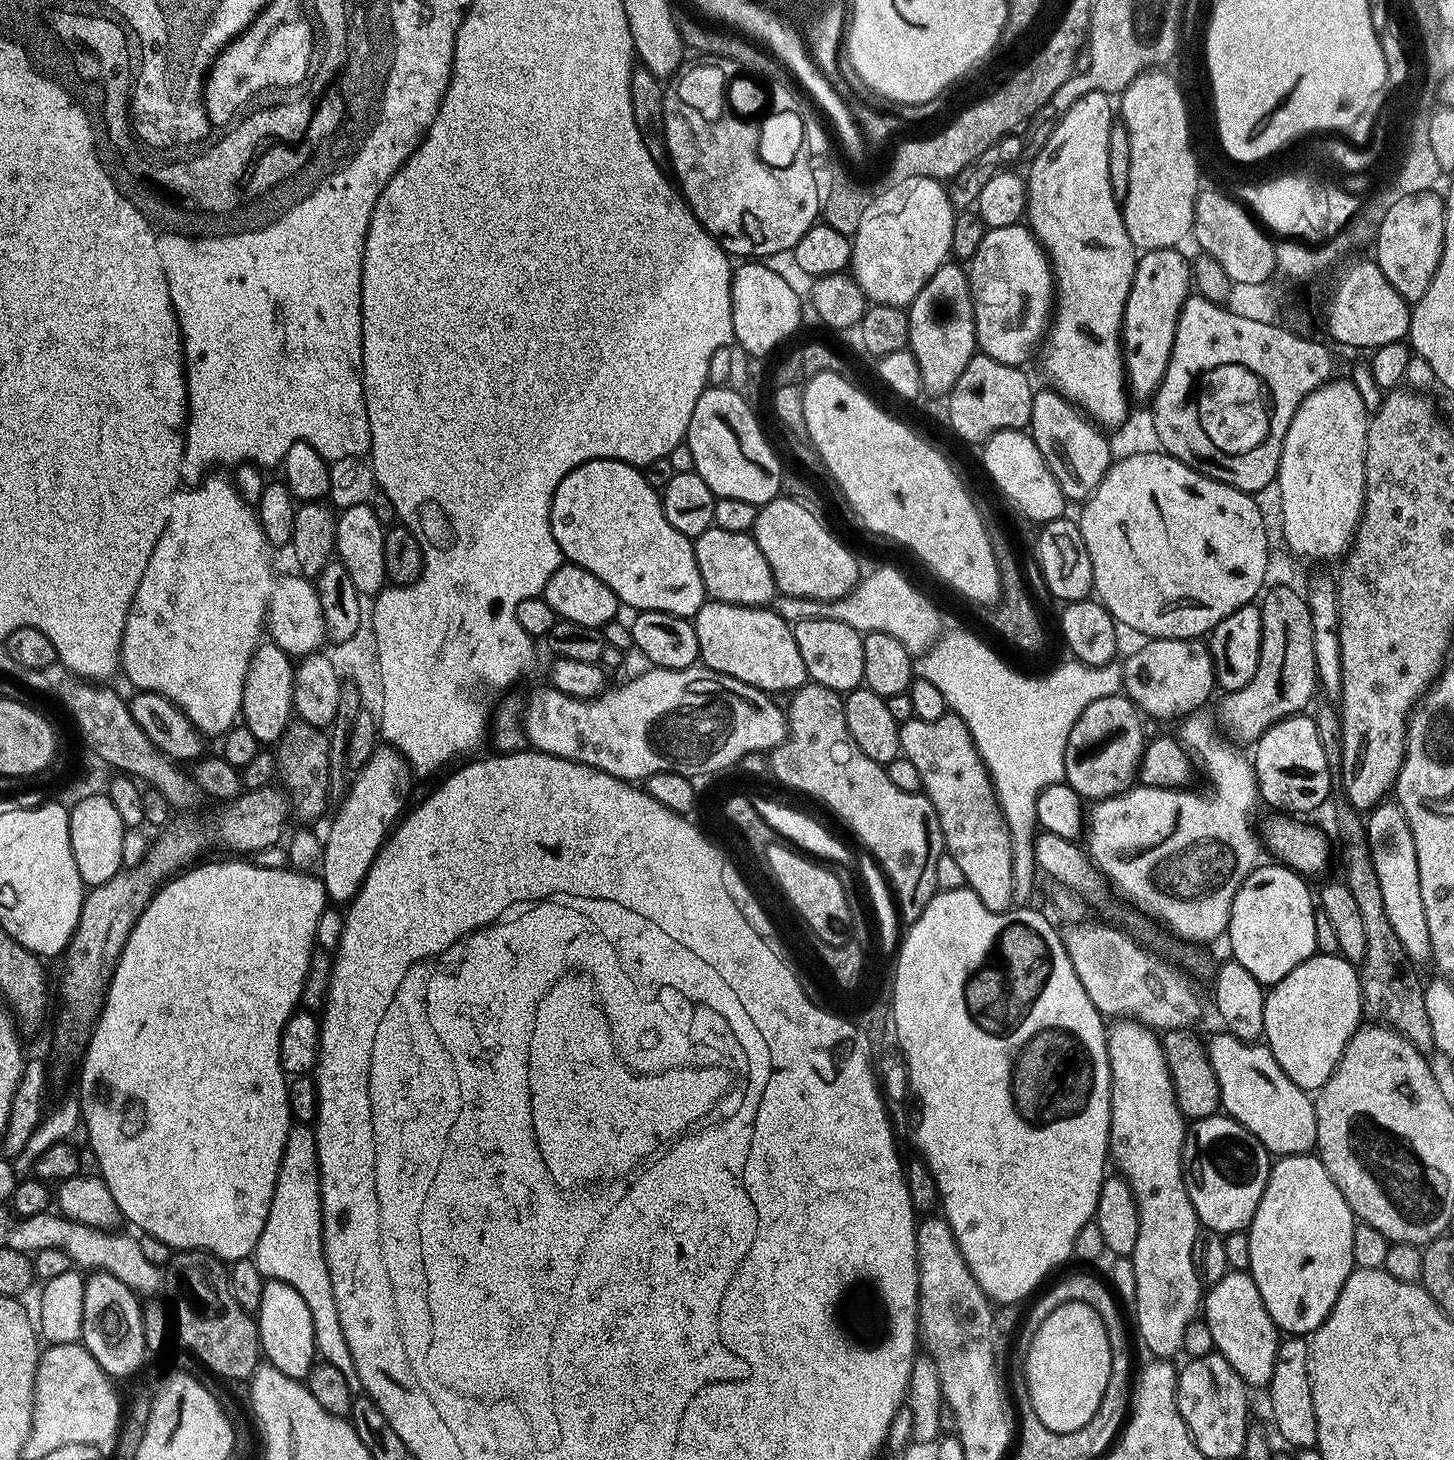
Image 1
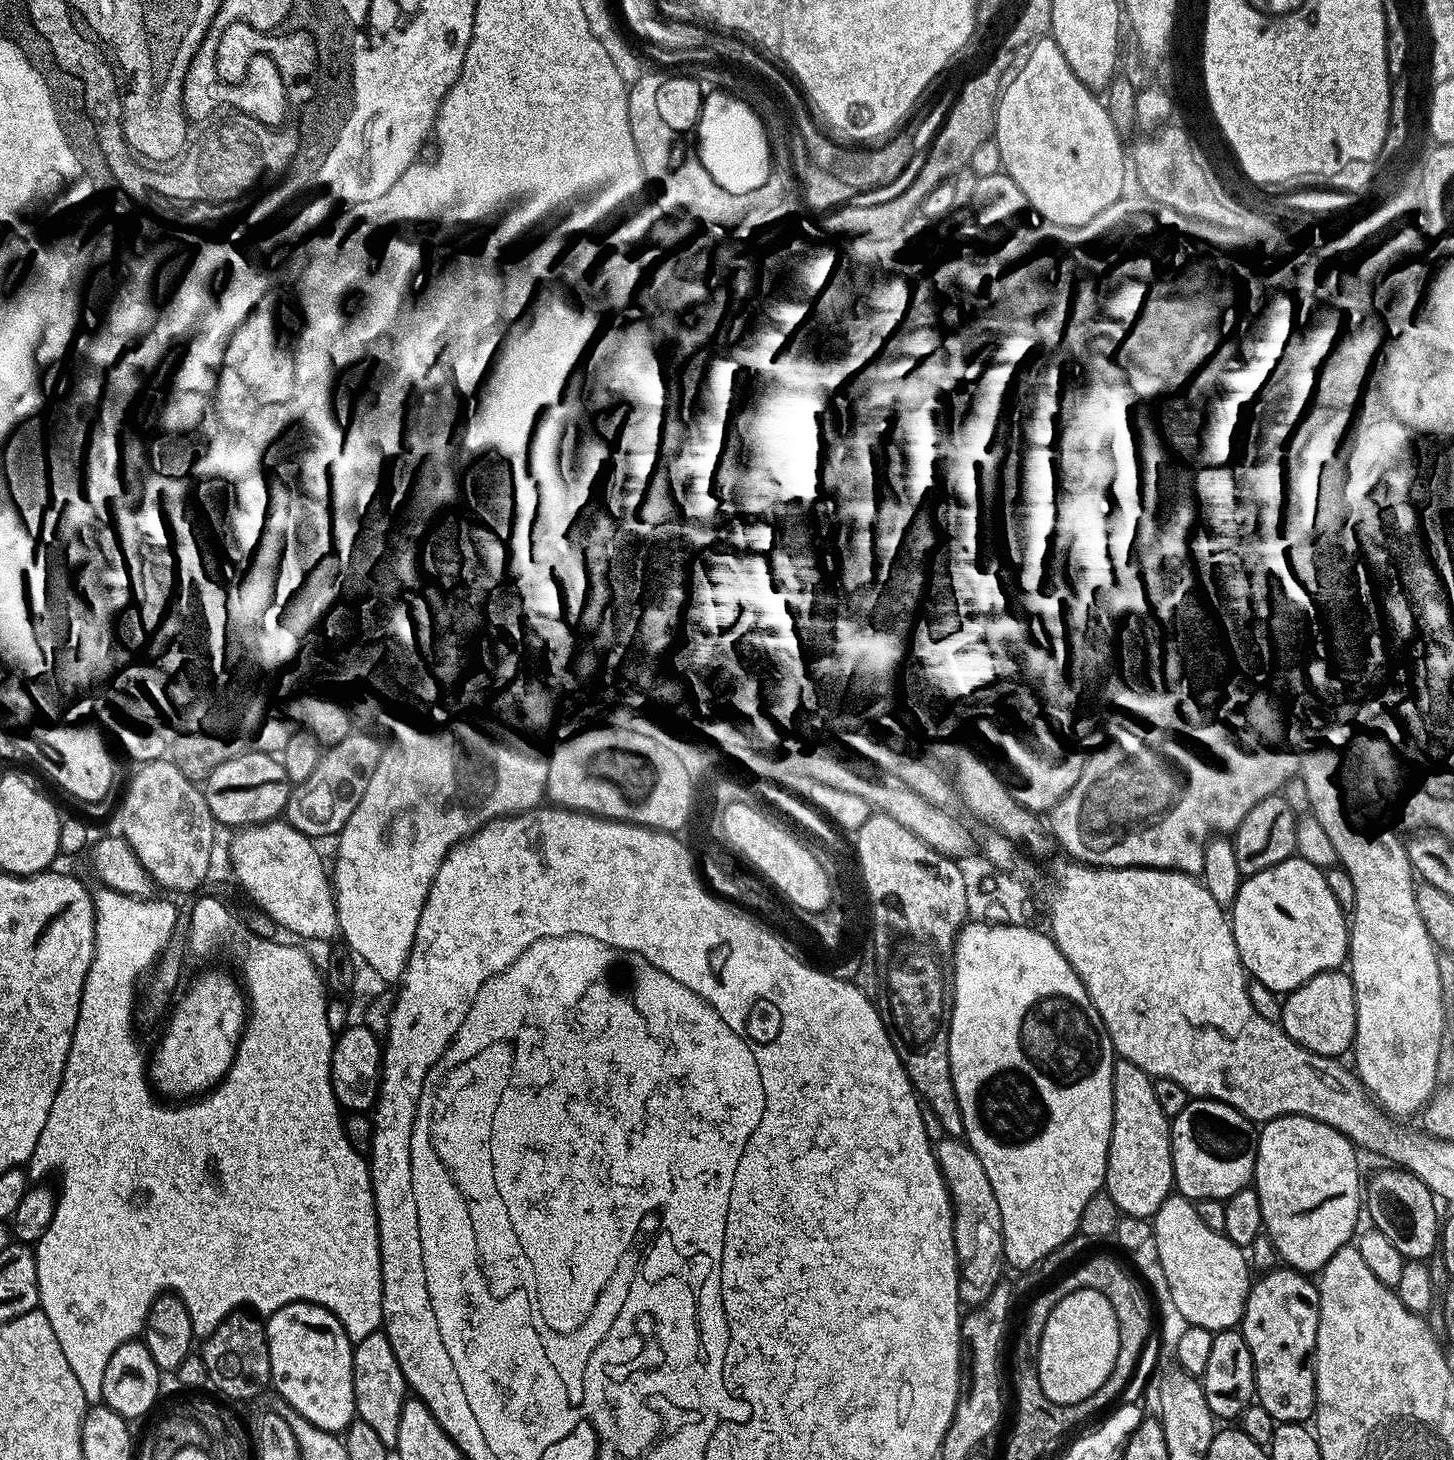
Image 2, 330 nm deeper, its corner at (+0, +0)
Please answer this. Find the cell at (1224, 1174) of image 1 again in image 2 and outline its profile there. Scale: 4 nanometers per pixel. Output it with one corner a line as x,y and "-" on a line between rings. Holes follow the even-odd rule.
1189,1099
1182,1114
1171,1117
1172,1178
1179,1195
1190,1201
1226,1201
1253,1183
1258,1128
1220,1100

